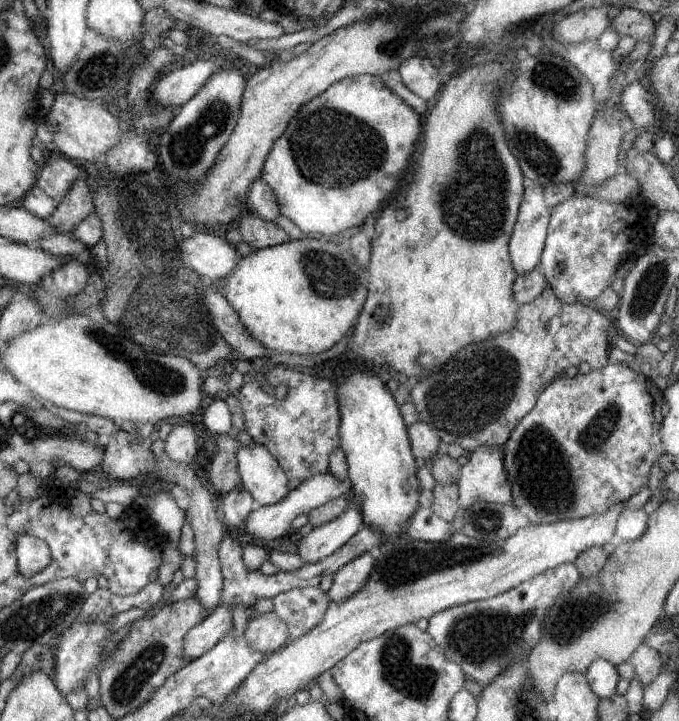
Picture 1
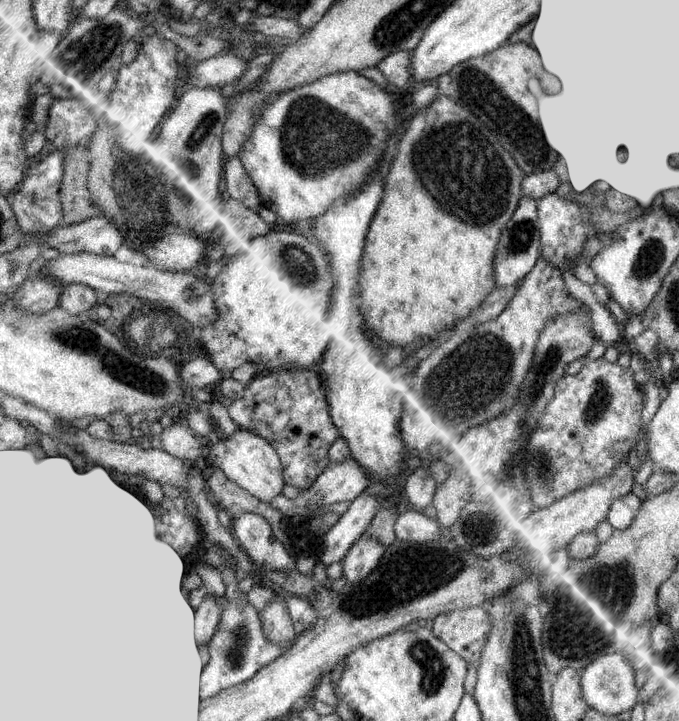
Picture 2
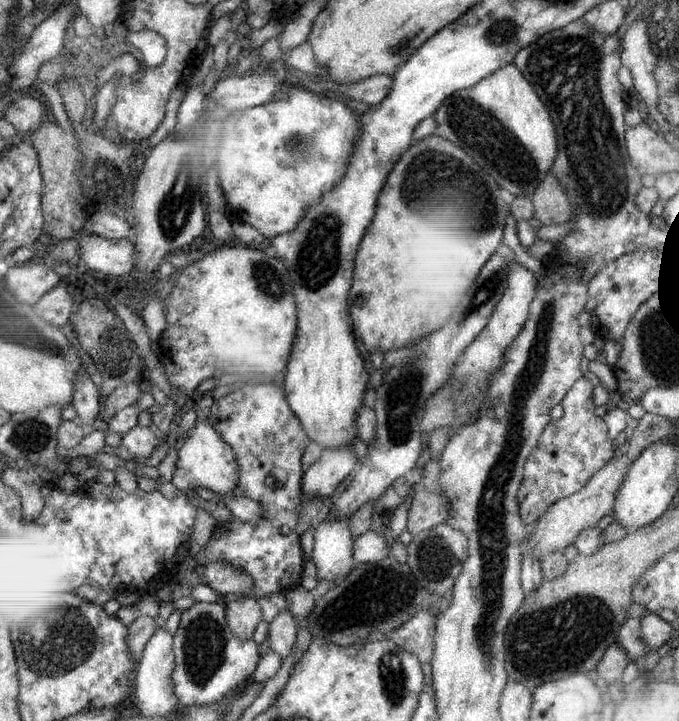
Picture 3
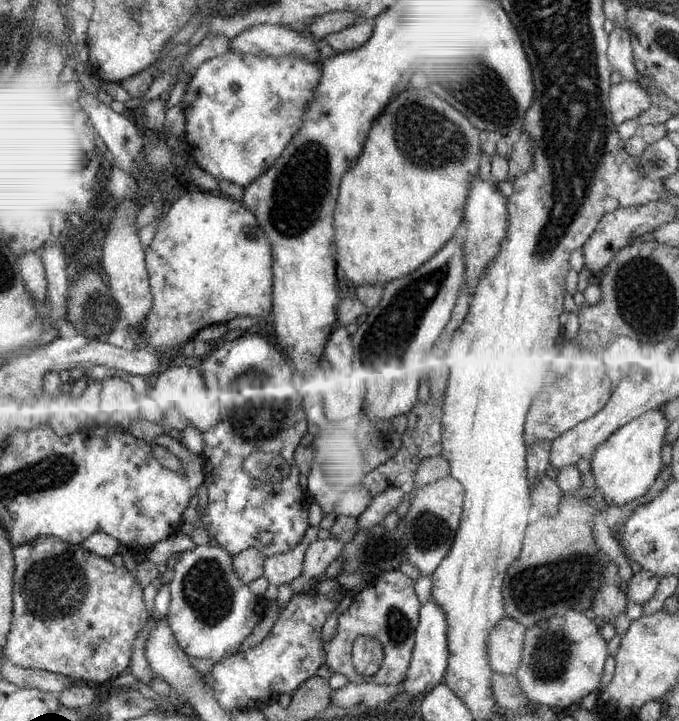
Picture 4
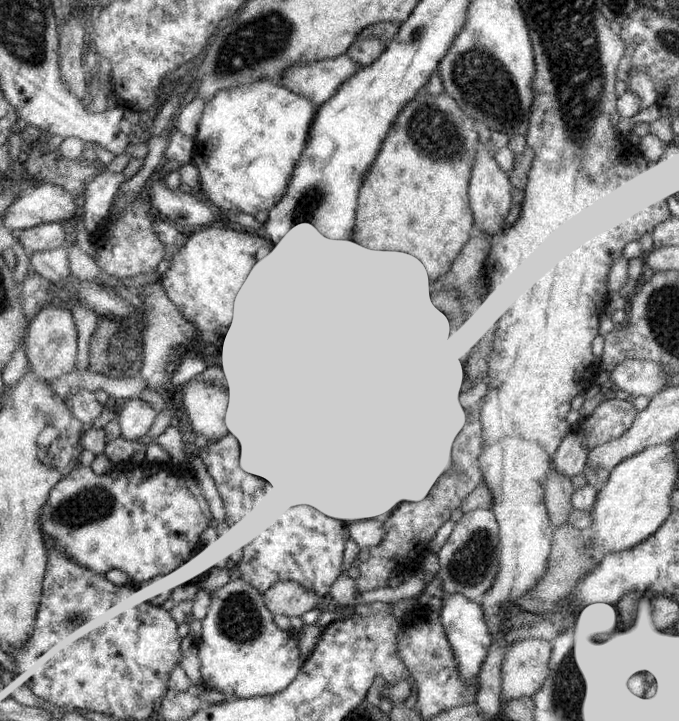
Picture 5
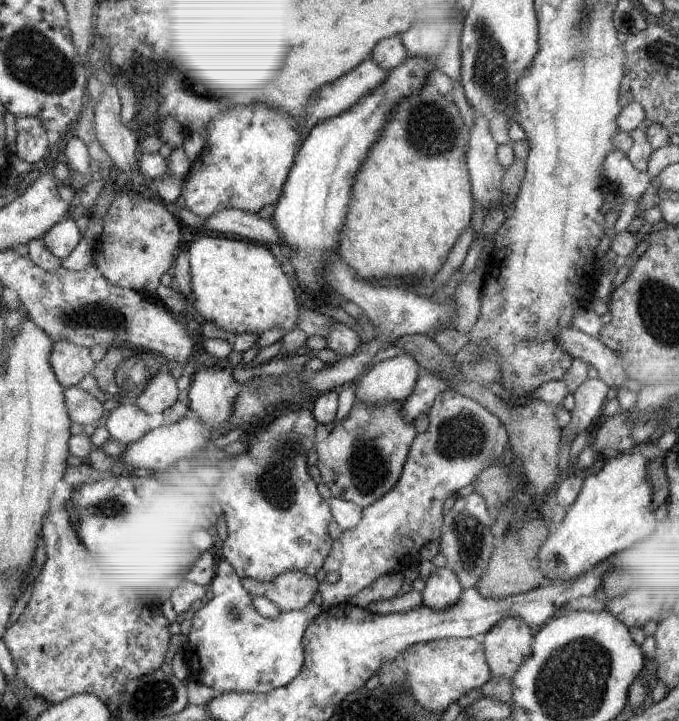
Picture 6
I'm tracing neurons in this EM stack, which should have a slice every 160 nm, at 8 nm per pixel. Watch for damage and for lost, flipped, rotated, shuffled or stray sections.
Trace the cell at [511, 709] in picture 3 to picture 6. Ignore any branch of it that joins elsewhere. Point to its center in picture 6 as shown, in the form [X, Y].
[507, 646]

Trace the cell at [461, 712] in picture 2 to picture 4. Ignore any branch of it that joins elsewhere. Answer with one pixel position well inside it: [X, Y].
[441, 706]

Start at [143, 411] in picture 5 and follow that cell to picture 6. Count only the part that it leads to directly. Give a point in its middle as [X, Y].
[127, 424]

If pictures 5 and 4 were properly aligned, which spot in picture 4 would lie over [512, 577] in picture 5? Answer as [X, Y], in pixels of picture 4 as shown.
[477, 548]

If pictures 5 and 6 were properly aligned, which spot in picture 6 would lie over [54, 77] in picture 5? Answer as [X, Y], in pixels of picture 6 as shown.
[56, 79]

